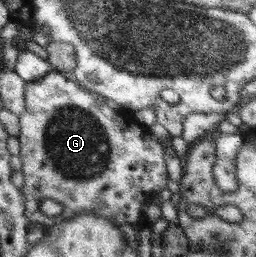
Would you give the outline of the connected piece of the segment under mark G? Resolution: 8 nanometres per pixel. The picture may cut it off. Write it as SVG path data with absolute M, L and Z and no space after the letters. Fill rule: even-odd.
M53 69L51 72L46 73L43 77L26 82L24 89L24 100L26 103L25 109L19 116L20 133L17 139L20 143L19 157L22 161L21 173L24 175L23 195L26 197L25 206L27 207L26 215L31 222L43 224L49 228L57 223L65 222L80 213L86 211L92 211L99 217L106 217L117 225L123 223L141 224L144 218L143 205L153 202L155 191L161 191L168 187L168 167L165 159L165 148L161 144L159 138L149 131L147 127L141 124L129 123L127 119L124 119L116 110L113 110L108 104L97 103L97 99L93 97L93 92L83 87L83 85L77 84L77 81L71 81L65 78L61 72ZM43 199L53 199L63 205L63 211L55 216L47 216L40 211L39 205Z

